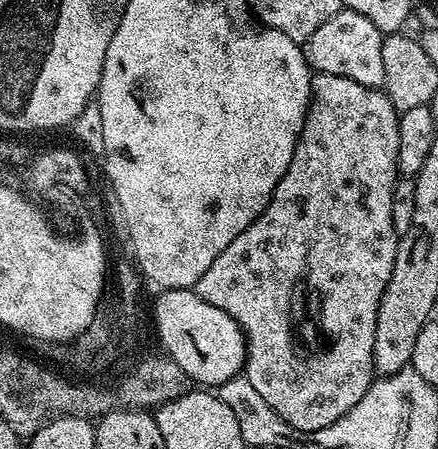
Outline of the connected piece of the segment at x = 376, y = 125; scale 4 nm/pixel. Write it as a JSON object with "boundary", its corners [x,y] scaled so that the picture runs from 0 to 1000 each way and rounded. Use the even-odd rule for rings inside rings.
{"boundary":[[[721,163],[712,171],[715,203],[705,218],[705,249],[696,258],[696,278],[674,325],[674,343],[664,343],[664,370],[655,370],[655,388],[637,396],[637,414],[628,414],[628,432],[619,432],[619,450],[473,592],[473,610],[454,619],[445,648],[463,673],[482,673],[482,682],[500,682],[550,731],[559,746],[559,815],[555,833],[582,860],[587,875],[610,902],[674,960],[705,962],[753,949],[767,933],[783,931],[813,898],[820,895],[856,849],[852,791],[856,788],[856,726],[865,699],[865,677],[874,664],[874,646],[884,646],[884,628],[893,619],[893,592],[902,592],[902,566],[911,519],[893,494],[893,441],[897,419],[911,399],[906,345],[911,343],[911,252],[906,238],[890,227],[870,196],[840,196],[801,174],[783,174],[774,165]]]}

